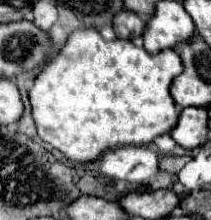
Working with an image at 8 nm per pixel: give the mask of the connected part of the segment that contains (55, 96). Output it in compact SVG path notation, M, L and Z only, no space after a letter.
M78 29L78 33L70 35L64 49L42 69L34 87L28 91L38 135L74 163L92 163L104 151L120 145L148 145L158 135L170 133L178 123L170 85L182 71L184 65L176 51L154 57L132 41L104 41L94 29Z

